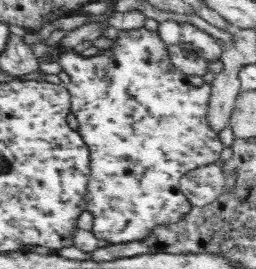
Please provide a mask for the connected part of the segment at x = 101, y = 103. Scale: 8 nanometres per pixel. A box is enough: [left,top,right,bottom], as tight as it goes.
[60,25,225,245]

